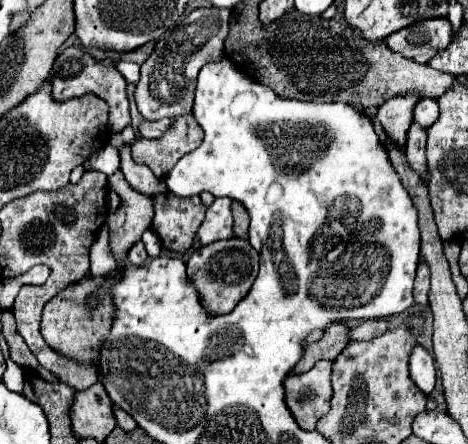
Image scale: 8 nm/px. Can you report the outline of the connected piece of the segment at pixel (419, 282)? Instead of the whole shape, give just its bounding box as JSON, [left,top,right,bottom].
[414,260,430,304]

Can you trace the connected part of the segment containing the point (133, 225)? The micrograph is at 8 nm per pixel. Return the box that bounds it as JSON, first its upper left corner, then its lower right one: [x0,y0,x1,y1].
[108,170,154,264]

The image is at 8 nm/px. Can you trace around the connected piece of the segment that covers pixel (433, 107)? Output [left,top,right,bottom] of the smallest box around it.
[414,98,438,128]

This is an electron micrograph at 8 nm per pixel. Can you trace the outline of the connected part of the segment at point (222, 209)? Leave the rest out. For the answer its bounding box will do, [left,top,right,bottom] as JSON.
[198,198,232,244]

